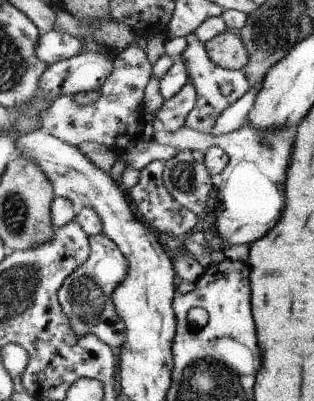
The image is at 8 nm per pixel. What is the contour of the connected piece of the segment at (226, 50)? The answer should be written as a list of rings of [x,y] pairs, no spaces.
[[[227,30],[217,34],[204,45],[207,47],[209,58],[217,66],[227,70],[242,70],[248,64],[248,49],[235,32]]]

